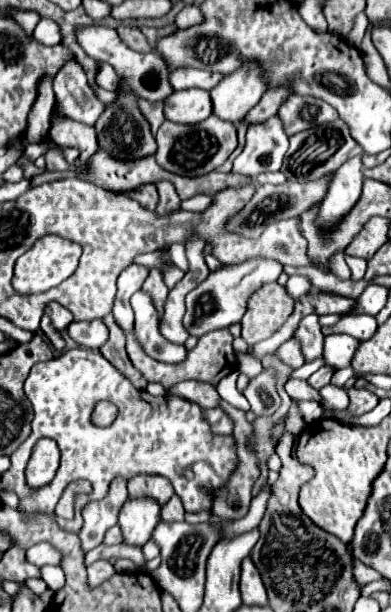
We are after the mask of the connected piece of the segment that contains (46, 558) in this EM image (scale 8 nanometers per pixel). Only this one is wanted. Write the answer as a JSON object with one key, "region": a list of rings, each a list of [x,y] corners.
{"region":[[[38,542],[26,551],[26,559],[28,562],[43,566],[52,564],[52,566],[60,566],[62,562],[62,554],[56,552],[56,548],[48,542]]]}

